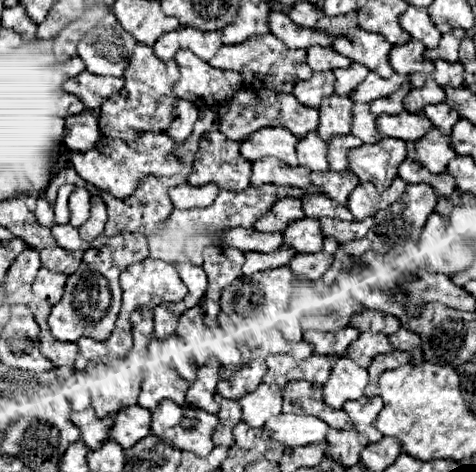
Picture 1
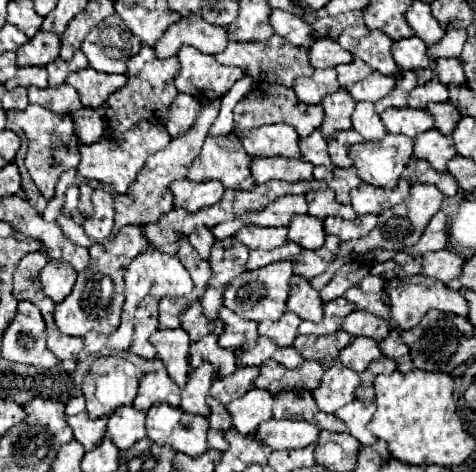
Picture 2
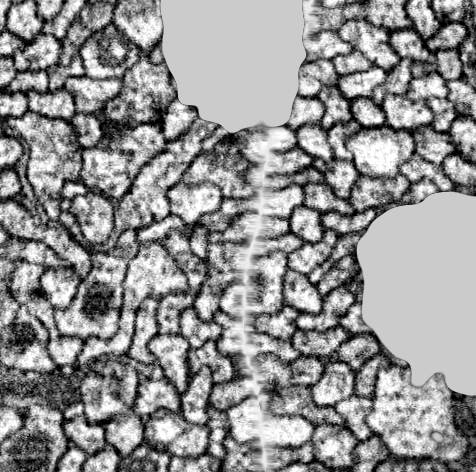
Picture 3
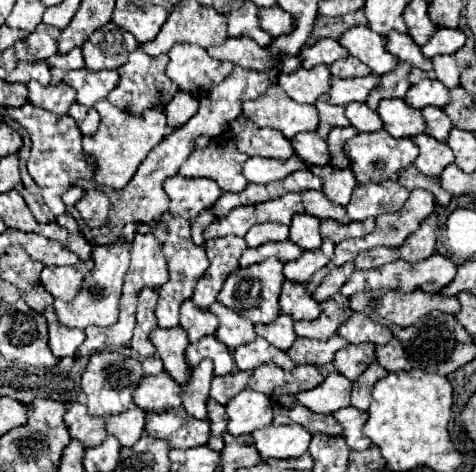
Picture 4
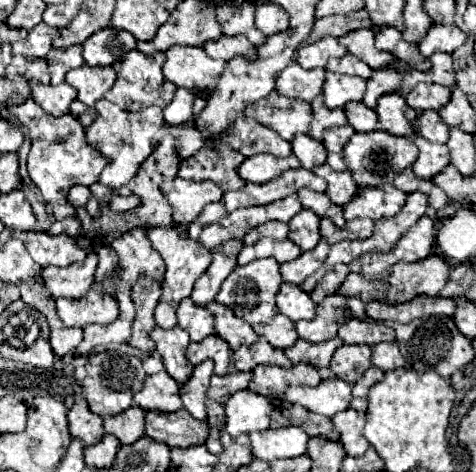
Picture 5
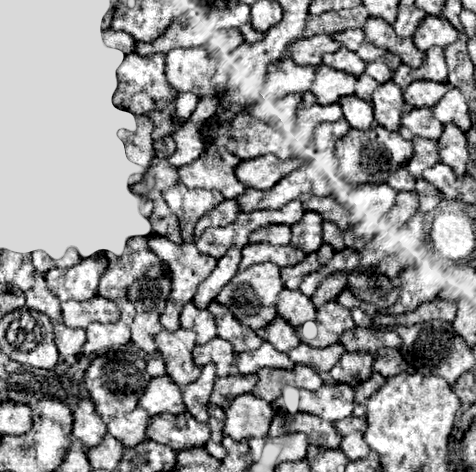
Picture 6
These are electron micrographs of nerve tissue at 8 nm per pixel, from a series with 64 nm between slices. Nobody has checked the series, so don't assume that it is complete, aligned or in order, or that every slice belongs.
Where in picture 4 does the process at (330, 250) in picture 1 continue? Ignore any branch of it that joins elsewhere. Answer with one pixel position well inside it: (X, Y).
(299, 272)

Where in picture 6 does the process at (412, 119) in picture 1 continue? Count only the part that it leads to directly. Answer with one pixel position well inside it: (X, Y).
(389, 103)

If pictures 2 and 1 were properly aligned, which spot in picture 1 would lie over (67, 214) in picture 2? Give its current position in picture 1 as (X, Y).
(61, 217)

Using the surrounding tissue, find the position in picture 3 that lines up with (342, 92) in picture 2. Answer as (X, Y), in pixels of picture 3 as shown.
(342, 85)

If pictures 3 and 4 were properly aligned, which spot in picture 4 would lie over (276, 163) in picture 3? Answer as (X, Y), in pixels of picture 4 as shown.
(278, 170)

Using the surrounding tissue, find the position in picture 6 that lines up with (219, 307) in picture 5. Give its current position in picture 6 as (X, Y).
(223, 311)

